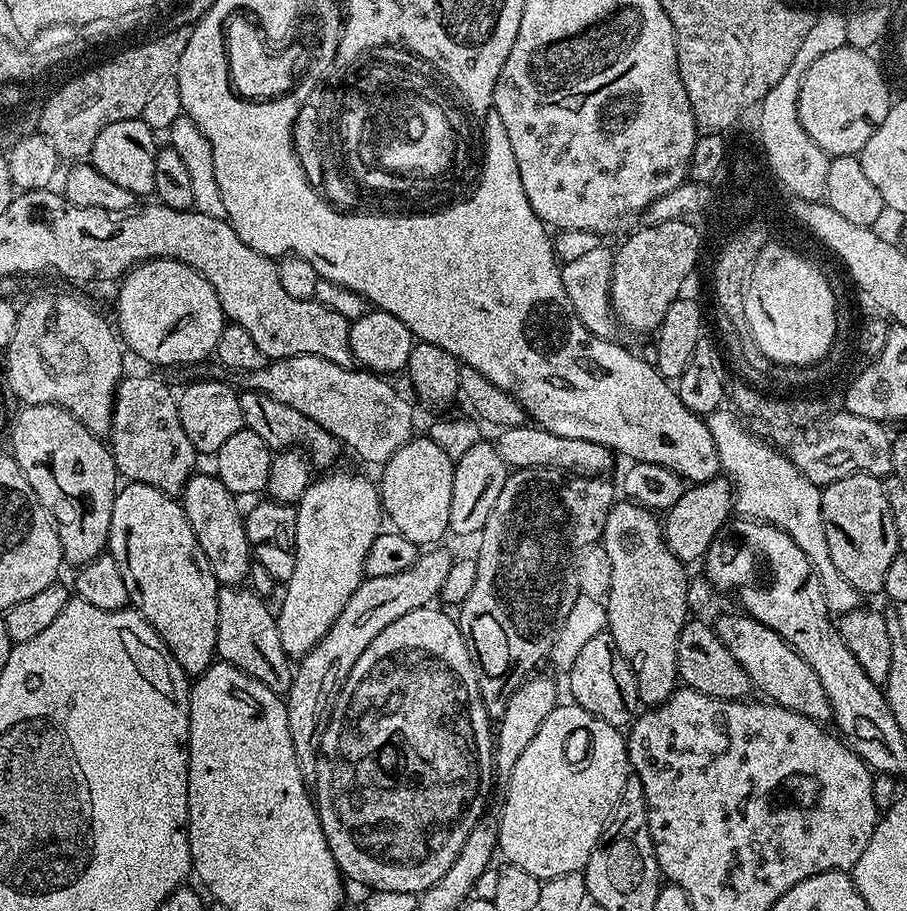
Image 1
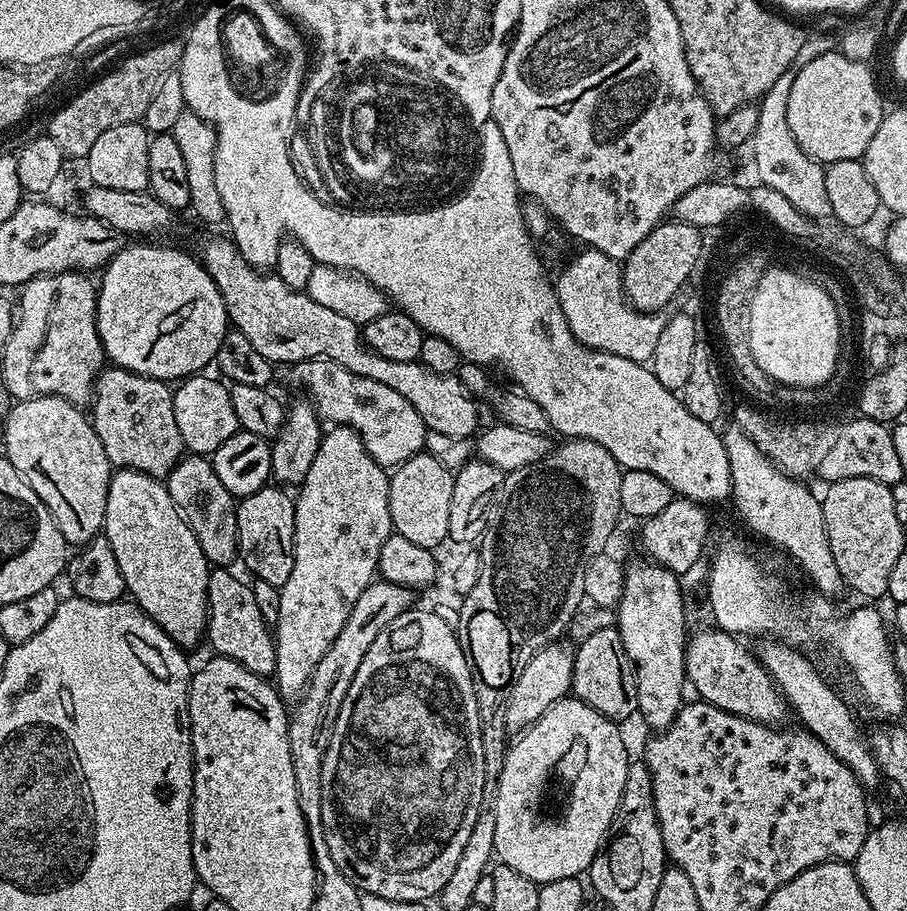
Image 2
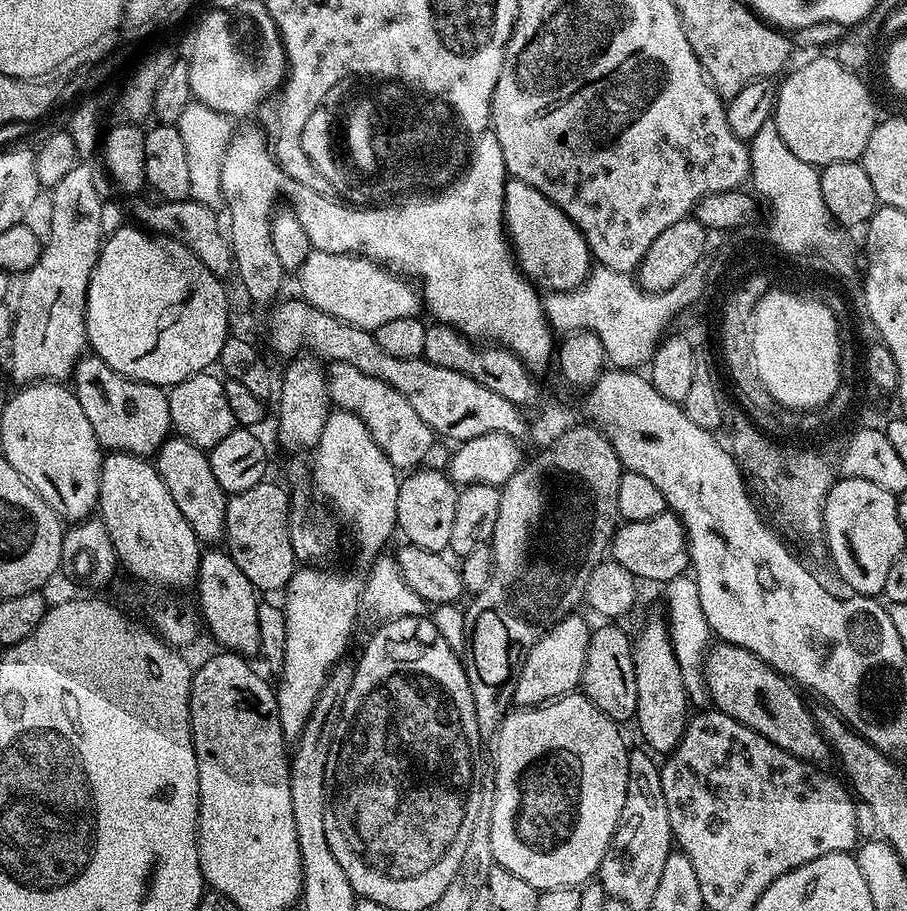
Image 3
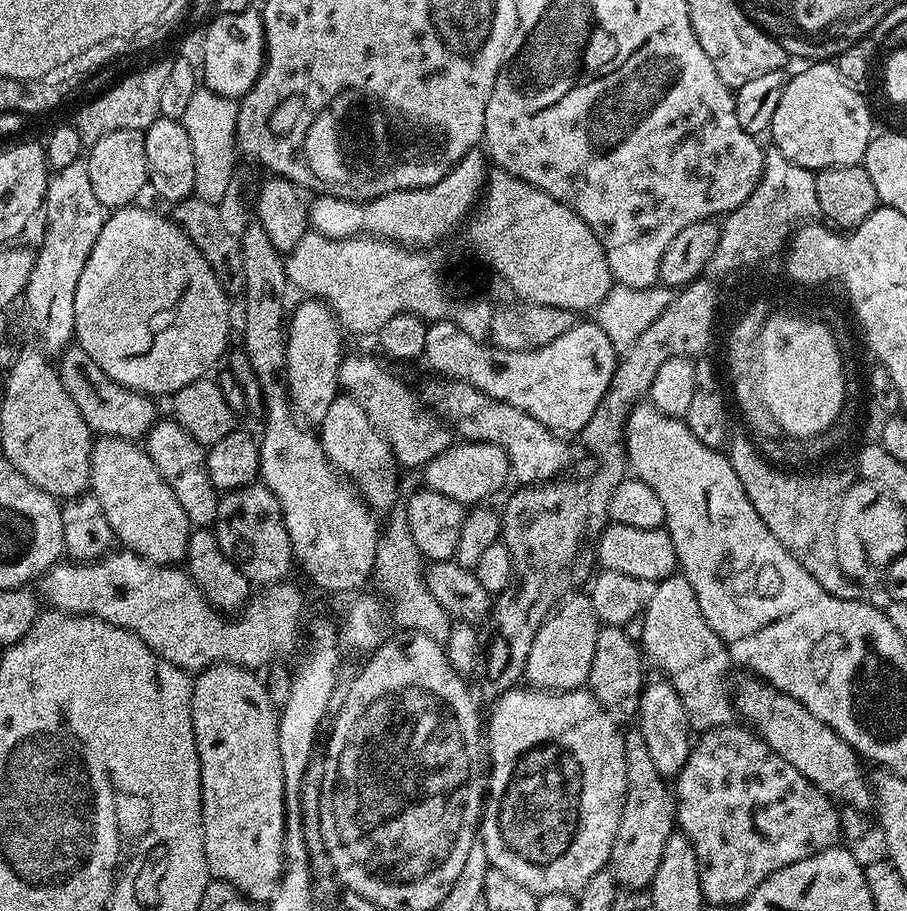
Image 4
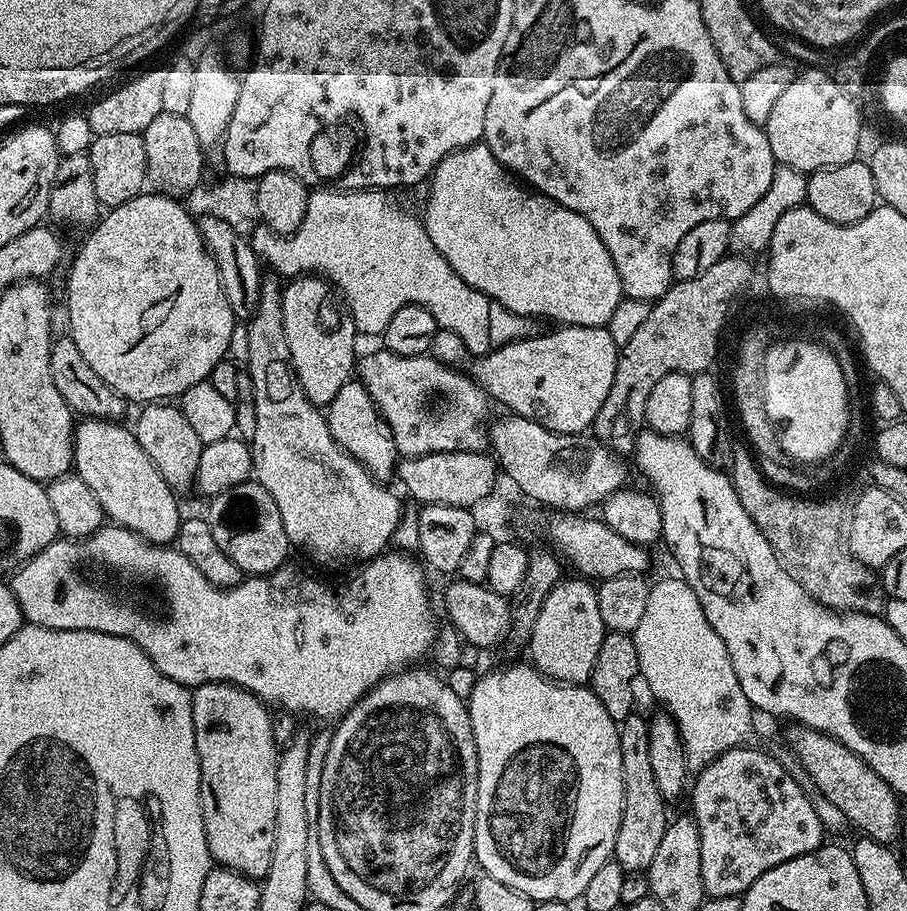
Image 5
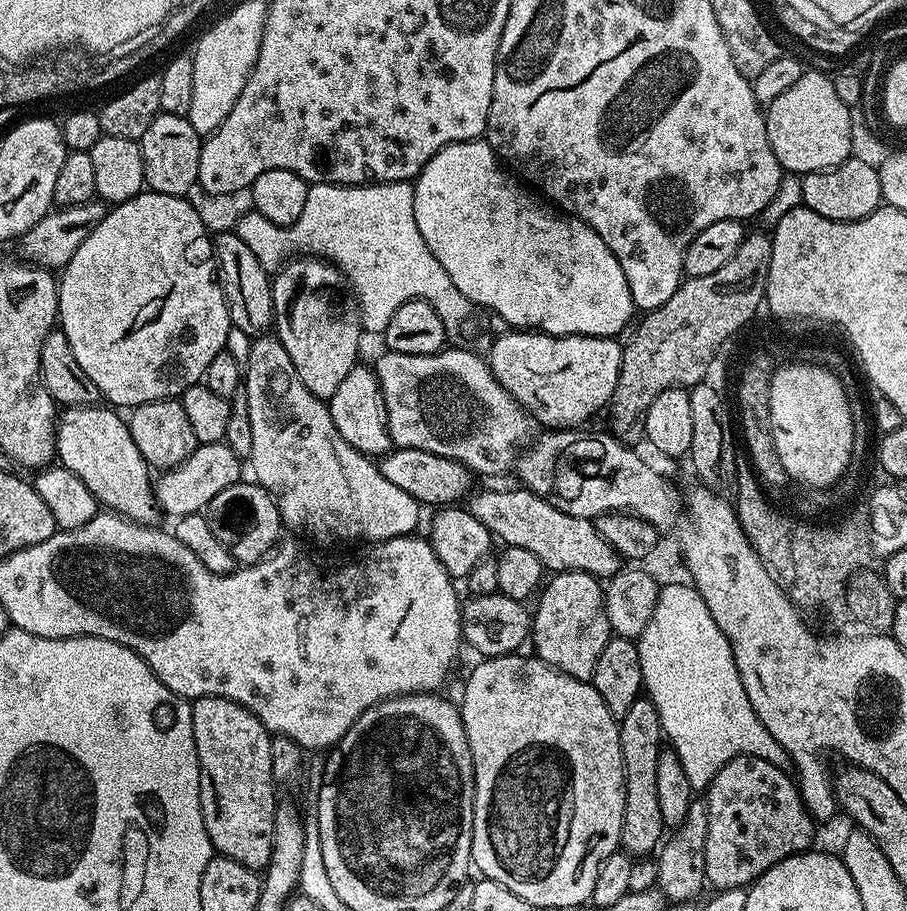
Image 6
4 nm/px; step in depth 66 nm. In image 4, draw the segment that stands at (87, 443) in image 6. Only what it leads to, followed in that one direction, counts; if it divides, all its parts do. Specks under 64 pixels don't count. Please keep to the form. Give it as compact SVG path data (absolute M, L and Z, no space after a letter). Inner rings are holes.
M101 436L92 445L90 458L90 492L102 502L102 514L106 514L106 522L110 522L112 535L120 540L125 549L138 554L151 564L176 566L184 560L190 525L182 506L178 506L178 498L174 498L174 490L166 486L162 474L150 462L147 451L139 443L121 440L118 436Z

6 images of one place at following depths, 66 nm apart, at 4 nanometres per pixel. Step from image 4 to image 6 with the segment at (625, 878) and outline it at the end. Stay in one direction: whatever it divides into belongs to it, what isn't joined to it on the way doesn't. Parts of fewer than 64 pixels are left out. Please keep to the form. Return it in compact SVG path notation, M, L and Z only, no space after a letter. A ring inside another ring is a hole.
M638 698L630 706L630 710L626 710L626 714L619 717L618 723L622 746L622 766L624 767L624 797L626 798L626 806L622 814L620 848L633 858L644 858L655 853L666 836L662 810L658 807L658 758L662 751L658 710L651 700Z

